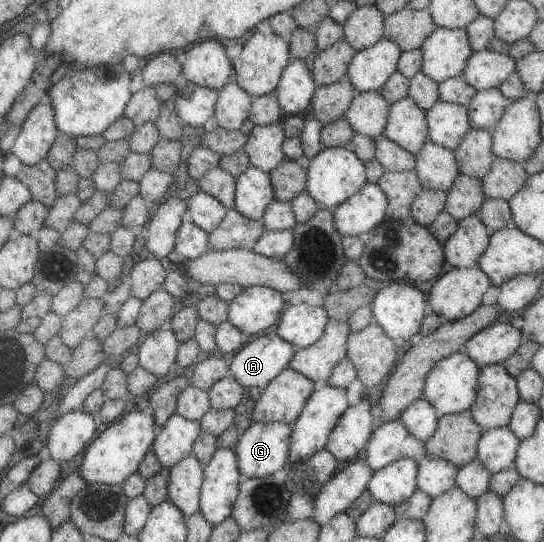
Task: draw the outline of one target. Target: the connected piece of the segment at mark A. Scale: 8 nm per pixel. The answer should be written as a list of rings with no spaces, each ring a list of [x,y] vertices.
[[[271,331],[257,336],[227,357],[228,376],[243,387],[263,389],[284,367],[296,350]]]

